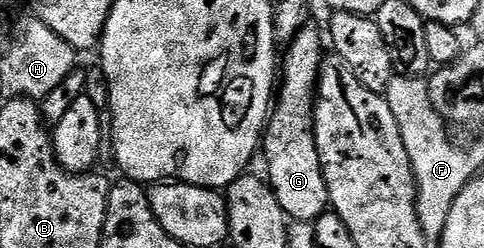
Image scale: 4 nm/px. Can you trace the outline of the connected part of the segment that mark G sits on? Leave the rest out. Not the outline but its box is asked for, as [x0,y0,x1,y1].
[262,24,330,223]

